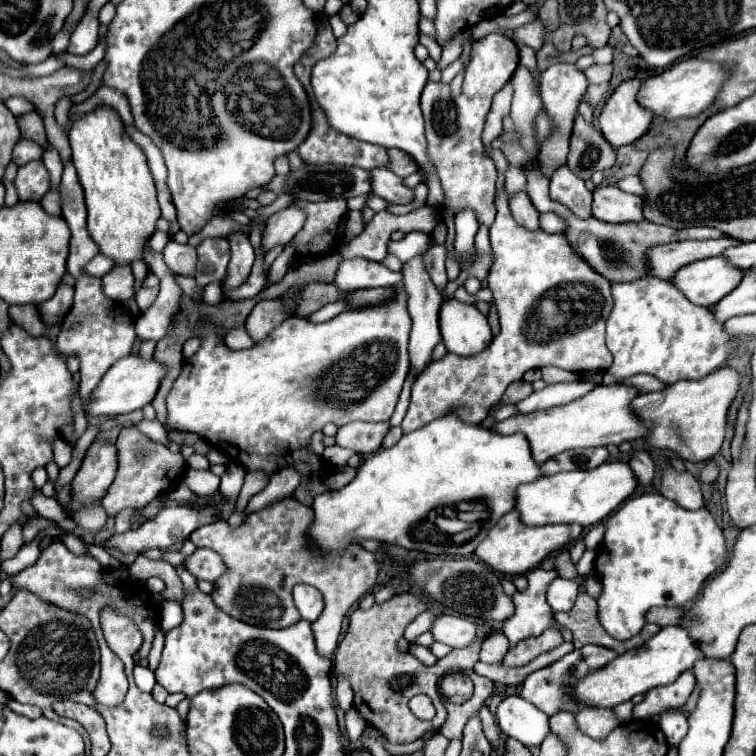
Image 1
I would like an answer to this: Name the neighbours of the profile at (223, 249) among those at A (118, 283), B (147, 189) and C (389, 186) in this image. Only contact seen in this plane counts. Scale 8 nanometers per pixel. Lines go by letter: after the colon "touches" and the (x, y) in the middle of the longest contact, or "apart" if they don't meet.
A: apart
B: apart
C: apart

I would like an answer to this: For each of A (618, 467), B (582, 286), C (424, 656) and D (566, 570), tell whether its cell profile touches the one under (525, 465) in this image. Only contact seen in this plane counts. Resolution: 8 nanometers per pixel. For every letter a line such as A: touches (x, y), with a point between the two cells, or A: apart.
A: touches (520, 485)
B: touches (441, 416)
C: apart
D: apart

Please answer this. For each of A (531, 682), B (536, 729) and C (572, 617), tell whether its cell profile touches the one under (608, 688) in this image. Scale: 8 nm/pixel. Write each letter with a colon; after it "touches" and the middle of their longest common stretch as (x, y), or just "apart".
A: touches (585, 676)
B: apart
C: touches (641, 645)

